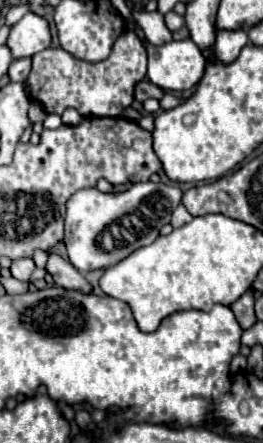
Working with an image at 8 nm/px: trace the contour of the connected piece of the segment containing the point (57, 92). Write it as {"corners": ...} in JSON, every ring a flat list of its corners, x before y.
{"corners":[[126,31,116,39,110,57,100,63,86,63,80,59,74,59,70,53,66,53,60,47,44,49,36,53,32,57,32,71,30,71,30,77,24,81,24,89,34,101,38,101,44,107,46,113,62,115,68,107,72,107,82,117,118,117,126,107,132,105,134,87,138,81,144,79,144,75,146,75,146,49,134,31]]}

